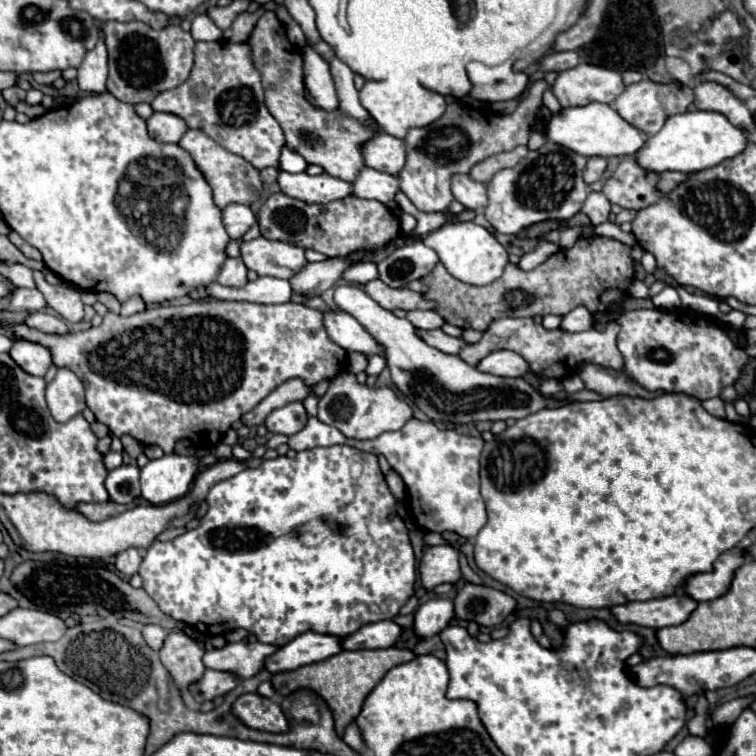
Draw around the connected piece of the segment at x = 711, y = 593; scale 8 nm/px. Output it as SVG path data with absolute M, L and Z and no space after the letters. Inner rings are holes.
M738 548L724 552L714 562L714 572L696 574L696 576L688 578L688 582L684 586L686 594L690 594L698 602L720 598L730 588L730 582L734 578L734 570L738 570L738 566L742 566L744 560L746 558L742 558L742 550L738 550Z

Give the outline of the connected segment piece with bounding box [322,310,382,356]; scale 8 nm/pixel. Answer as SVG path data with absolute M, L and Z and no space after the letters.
M324 310L322 320L328 338L342 346L346 352L362 352L366 356L382 354L382 346L358 324L354 316L342 310Z

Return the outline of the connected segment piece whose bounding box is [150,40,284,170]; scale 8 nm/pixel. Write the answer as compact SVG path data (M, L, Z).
M228 40L196 42L194 68L190 78L178 88L158 94L152 104L154 112L168 112L182 118L188 128L202 130L222 148L242 156L254 168L278 168L280 150L284 148L284 132L264 104L260 74L250 60L248 44Z

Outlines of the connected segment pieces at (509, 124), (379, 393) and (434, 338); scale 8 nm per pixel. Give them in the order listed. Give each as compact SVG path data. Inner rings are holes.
M544 80L534 82L528 96L518 104L512 114L494 114L482 116L480 112L462 106L458 102L448 104L446 114L424 128L412 128L402 140L406 146L406 164L396 174L400 190L410 198L410 202L422 212L446 212L448 204L454 200L450 192L450 178L456 172L468 174L476 162L482 162L488 156L498 152L514 150L520 144L526 144L526 126L528 134L534 124L534 116L542 106L542 92L548 88Z
M340 372L334 380L330 380L328 392L318 402L318 416L320 422L336 426L346 438L356 440L372 440L384 432L400 430L406 420L412 418L412 410L406 406L404 400L396 396L392 388L368 388L356 382L352 372Z
M416 328L418 330L418 336L428 344L428 346L434 346L446 354L458 354L460 348L466 344L464 340L460 338L452 338L448 334L444 334L440 328L438 330L422 330L422 328Z

